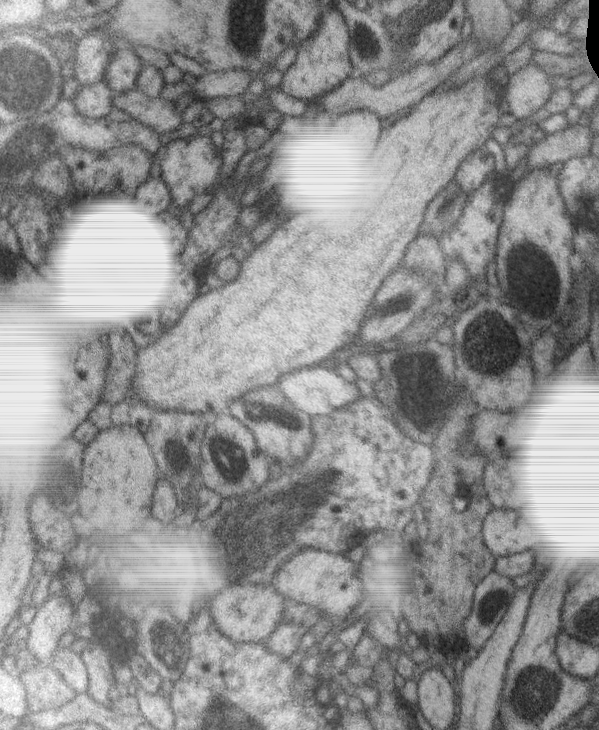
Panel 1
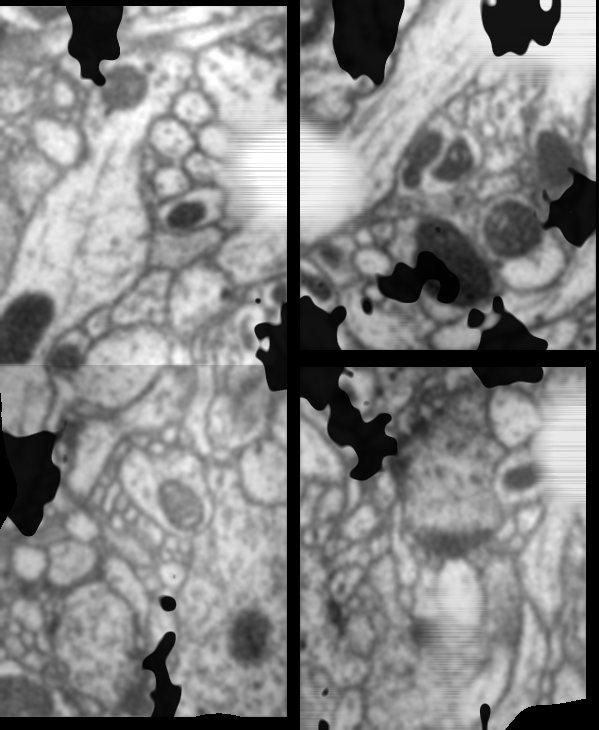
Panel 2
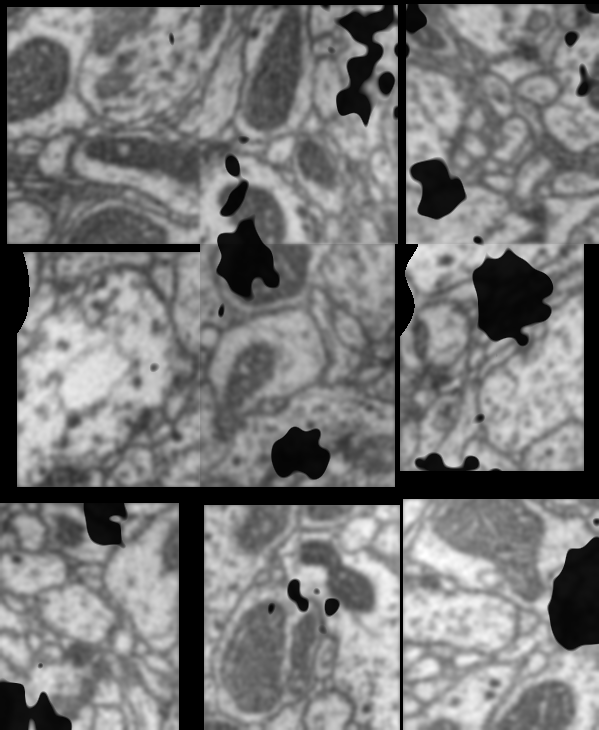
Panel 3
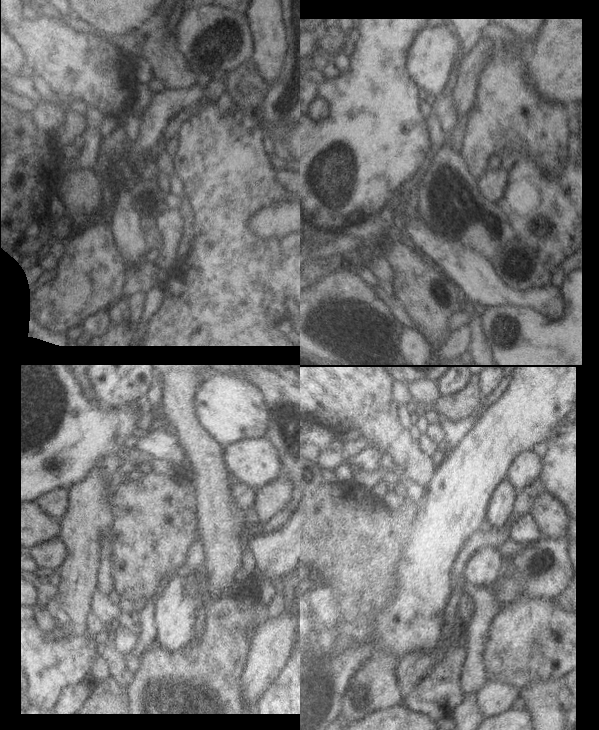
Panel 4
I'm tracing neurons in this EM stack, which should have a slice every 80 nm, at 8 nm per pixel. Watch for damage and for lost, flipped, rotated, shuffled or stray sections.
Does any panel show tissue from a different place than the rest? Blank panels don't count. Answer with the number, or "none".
3

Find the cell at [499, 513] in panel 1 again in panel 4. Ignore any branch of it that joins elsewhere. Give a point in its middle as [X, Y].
[255, 461]

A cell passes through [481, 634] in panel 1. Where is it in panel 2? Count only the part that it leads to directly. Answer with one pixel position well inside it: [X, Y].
[520, 479]

